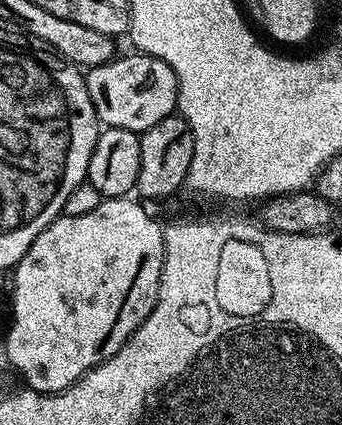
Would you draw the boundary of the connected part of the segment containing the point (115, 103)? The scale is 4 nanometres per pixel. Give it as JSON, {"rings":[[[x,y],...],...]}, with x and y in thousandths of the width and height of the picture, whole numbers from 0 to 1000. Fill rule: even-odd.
{"rings":[[[380,120],[371,134],[345,129],[330,144],[249,165],[246,179],[257,224],[269,233],[269,252],[301,296],[327,304],[371,304],[412,318],[433,299],[456,299],[456,289],[468,289],[468,280],[500,273],[518,259],[520,188],[503,158],[491,148],[480,148],[480,139],[456,139],[430,125]]]}

